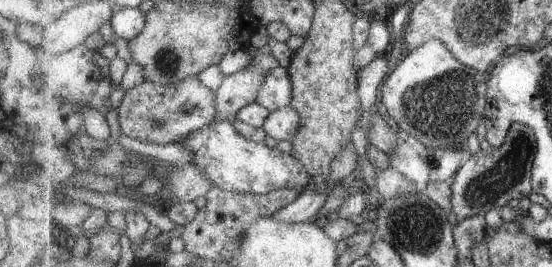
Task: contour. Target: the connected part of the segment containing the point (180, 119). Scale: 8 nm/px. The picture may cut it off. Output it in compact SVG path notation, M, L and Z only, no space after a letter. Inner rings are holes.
M190 75L172 84L159 85L145 80L127 89L116 109L120 129L127 137L153 144L183 143L196 131L211 124L216 116L215 91L201 83L199 75Z

